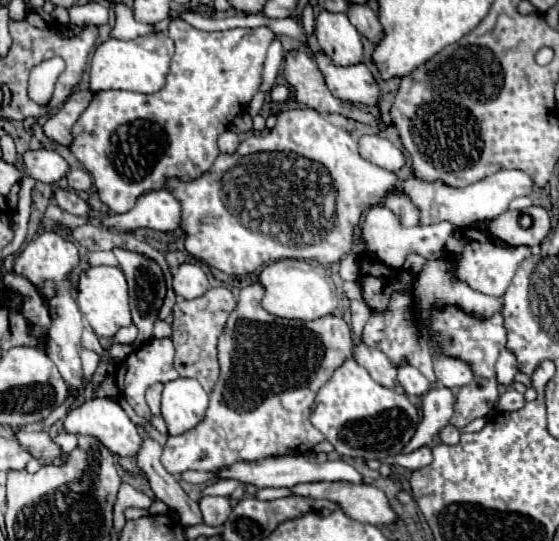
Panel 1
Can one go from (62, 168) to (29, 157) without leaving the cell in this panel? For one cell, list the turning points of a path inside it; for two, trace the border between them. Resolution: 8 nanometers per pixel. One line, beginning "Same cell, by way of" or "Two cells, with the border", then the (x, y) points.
Same cell, by way of (34, 153)

